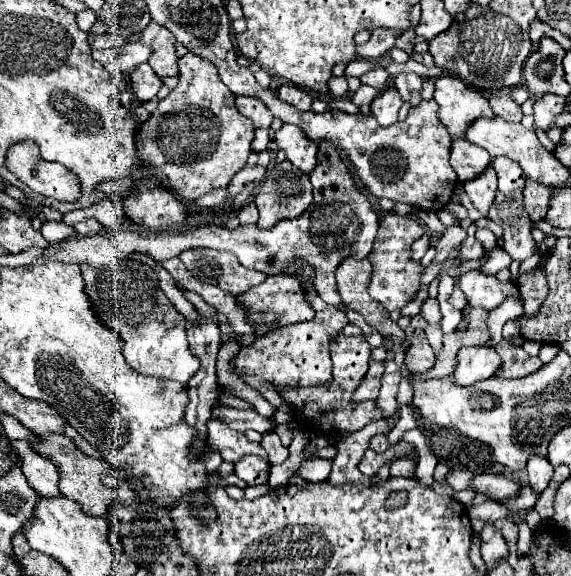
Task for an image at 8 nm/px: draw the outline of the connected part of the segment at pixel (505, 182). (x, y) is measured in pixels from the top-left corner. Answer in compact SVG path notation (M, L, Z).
M499 156L493 160L493 166L499 176L499 190L501 192L511 194L515 190L523 190L525 174L523 174L523 170L519 170L519 166L515 162L511 162L511 158Z

